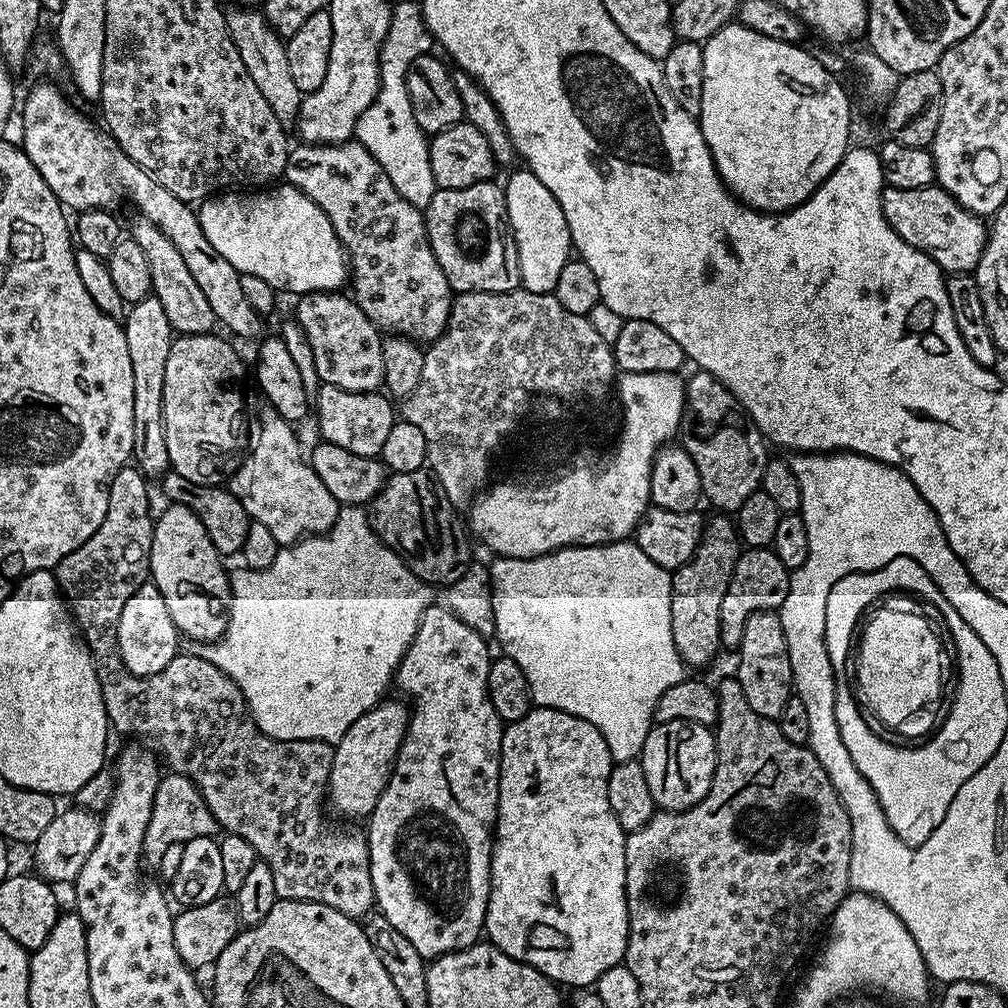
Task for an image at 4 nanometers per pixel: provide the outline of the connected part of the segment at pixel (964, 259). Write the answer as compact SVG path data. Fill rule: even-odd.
M939 186L902 190L901 188L885 187L882 194L882 214L891 228L897 232L910 246L922 250L945 273L975 273L978 262L982 258L982 250L988 244L988 228L985 221L968 212L954 199L948 191Z

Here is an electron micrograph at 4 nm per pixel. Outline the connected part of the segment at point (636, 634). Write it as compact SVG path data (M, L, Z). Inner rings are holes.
M627 539L627 540L614 540L614 541L612 541L612 543L611 543L611 544L595 544L595 545L594 545L594 546L577 546L577 547L574 547L574 548L560 548L560 549L559 549L559 550L558 550L558 551L556 551L556 552L547 552L547 554L545 554L545 555L544 555L544 556L531 556L531 557L530 557L530 558L510 558L510 557L509 557L509 556L502 556L502 557L499 557L499 558L496 558L496 559L493 559L493 561L494 561L494 562L493 562L493 564L490 564L490 571L491 571L491 574L492 574L492 601L493 601L493 602L494 602L494 622L495 622L495 623L496 623L496 635L495 635L495 639L496 639L496 640L497 640L497 641L499 641L499 640L500 640L500 644L501 644L501 646L502 646L502 647L504 647L504 648L501 648L501 649L502 649L502 652L503 652L503 655L505 655L505 656L508 656L508 657L510 657L510 658L511 658L511 660L513 660L513 661L514 661L514 662L518 662L518 666L519 666L519 668L520 668L520 669L521 669L521 670L522 670L522 674L526 674L526 682L527 682L527 683L528 683L528 692L529 692L529 693L530 693L530 695L531 695L531 696L532 696L532 702L533 702L533 705L536 705L536 706L539 706L539 707L542 707L542 708L553 708L553 709L554 709L554 710L562 710L562 711L563 711L563 712L565 712L565 713L566 713L566 714L574 714L574 715L575 715L575 716L577 716L577 717L578 717L578 718L582 718L582 719L583 719L583 720L585 720L585 721L586 721L586 722L590 722L590 726L598 726L598 730L599 730L599 731L600 731L600 733L601 733L601 734L602 734L602 738L606 738L606 746L610 746L610 754L611 754L611 755L612 755L612 758L613 758L613 761L616 761L616 762L619 762L619 761L621 761L621 760L635 760L635 759L637 759L637 757L639 757L639 755L640 755L640 749L641 749L641 748L643 748L643 746L644 746L644 743L645 743L645 742L646 742L646 738L647 738L647 737L648 737L648 731L649 731L649 730L650 730L650 729L651 729L651 728L652 728L652 726L653 726L653 723L654 723L654 721L653 721L653 718L652 718L652 714L653 714L653 712L654 712L654 710L655 710L655 709L656 709L656 703L657 703L657 702L658 702L658 698L659 698L659 697L660 697L660 696L661 696L661 695L662 695L662 694L666 694L666 690L670 690L670 686L674 686L674 685L675 685L675 684L677 684L677 683L678 683L678 682L682 682L682 681L683 681L683 680L684 680L684 679L685 679L685 678L686 678L686 672L684 672L684 671L686 671L686 665L685 665L685 662L684 662L684 659L682 659L682 657L680 657L680 655L679 655L679 654L678 654L678 650L677 650L677 649L676 649L676 647L675 647L675 646L674 646L674 634L673 634L673 633L672 633L672 631L671 631L671 630L670 630L670 598L671 598L671 597L672 597L672 572L671 572L671 571L669 571L669 569L666 569L666 568L663 568L663 567L662 567L662 566L658 566L658 562L654 562L654 561L653 561L653 560L651 560L651 559L650 559L650 558L646 558L646 554L642 554L642 550L641 550L641 549L640 549L640 547L639 547L639 546L637 546L637 545L636 545L636 543L634 543L634 542L633 542L633 541L632 541L632 540L631 540L631 539Z

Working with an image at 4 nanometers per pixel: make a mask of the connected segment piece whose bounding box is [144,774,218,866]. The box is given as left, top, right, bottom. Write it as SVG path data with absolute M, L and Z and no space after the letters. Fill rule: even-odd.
M179 774L161 775L158 794L154 796L154 810L150 814L150 826L146 826L144 860L152 863L152 866L159 865L162 854L166 854L166 846L183 844L185 840L203 836L215 837L217 832L218 825L214 814L206 806L194 781Z

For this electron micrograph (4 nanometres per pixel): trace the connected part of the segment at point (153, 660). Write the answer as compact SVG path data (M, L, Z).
M146 582L134 594L125 596L122 606L122 618L118 618L116 627L116 648L120 651L120 660L132 676L149 676L166 670L178 654L182 636L176 631L174 618L166 610L166 598L156 585Z

